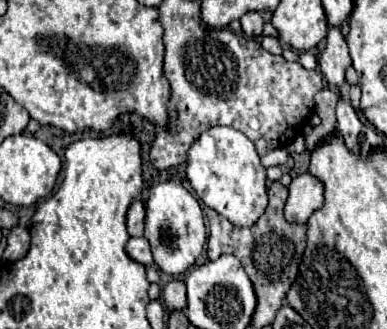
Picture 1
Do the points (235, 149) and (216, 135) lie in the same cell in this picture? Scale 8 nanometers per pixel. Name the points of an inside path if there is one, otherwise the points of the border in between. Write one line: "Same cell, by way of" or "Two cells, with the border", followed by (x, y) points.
Same cell, by way of (237, 139)

